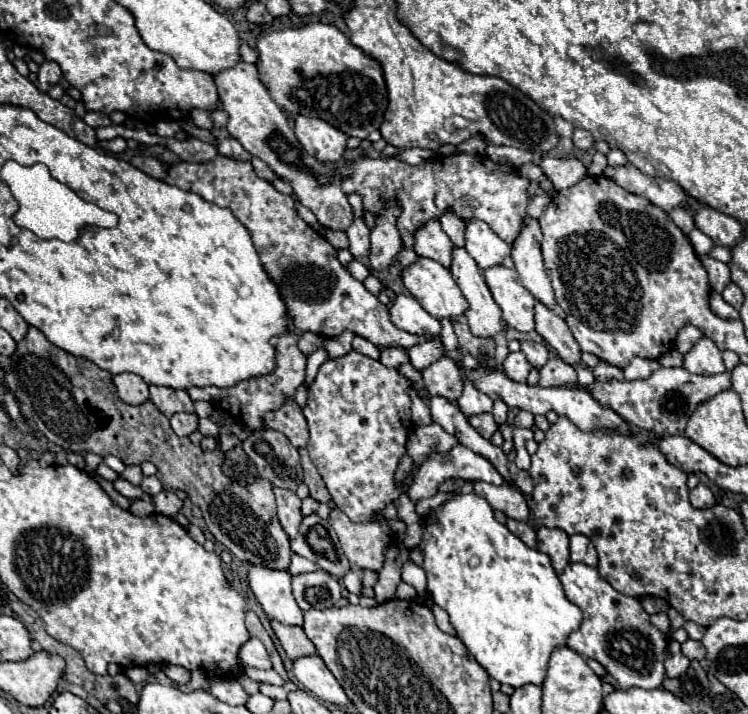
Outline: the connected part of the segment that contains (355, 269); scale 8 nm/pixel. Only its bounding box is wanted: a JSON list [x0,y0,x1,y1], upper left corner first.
[347,260,371,282]

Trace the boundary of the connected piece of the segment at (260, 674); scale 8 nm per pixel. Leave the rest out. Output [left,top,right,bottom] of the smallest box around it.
[245,668,283,686]

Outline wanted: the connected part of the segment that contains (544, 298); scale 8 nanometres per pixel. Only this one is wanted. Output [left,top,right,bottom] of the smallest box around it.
[511,218,557,308]

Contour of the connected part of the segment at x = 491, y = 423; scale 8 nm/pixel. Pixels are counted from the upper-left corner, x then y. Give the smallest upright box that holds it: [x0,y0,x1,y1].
[469,414,497,440]

